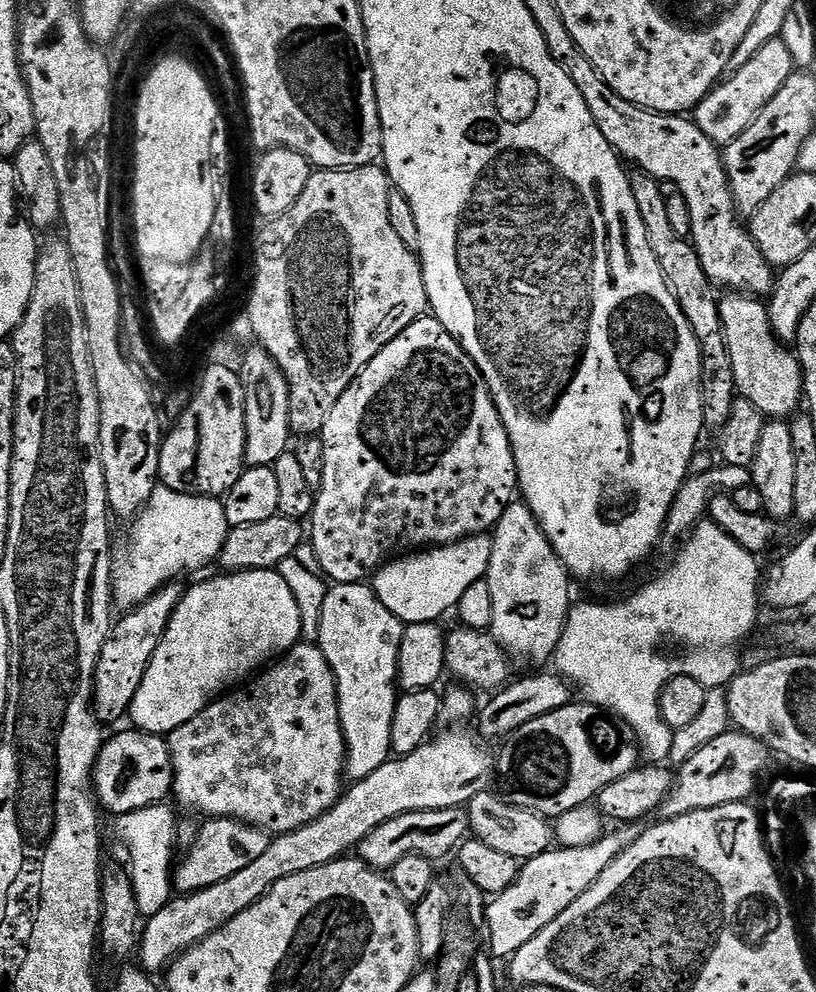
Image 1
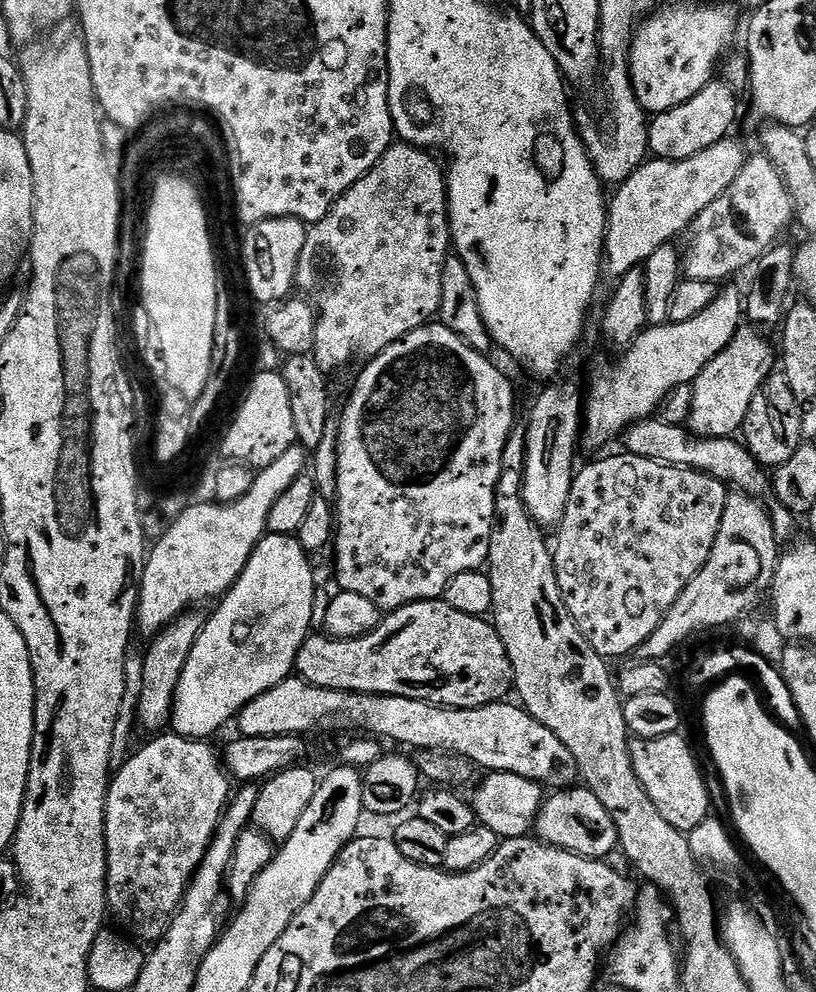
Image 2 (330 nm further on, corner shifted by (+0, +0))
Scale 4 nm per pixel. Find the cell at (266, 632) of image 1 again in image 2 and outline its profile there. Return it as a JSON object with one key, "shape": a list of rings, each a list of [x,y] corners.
{"shape":[[[268,534],[263,540],[258,542],[258,546],[252,551],[252,557],[246,562],[242,574],[236,579],[235,584],[224,593],[222,599],[215,605],[216,613],[213,611],[209,615],[206,626],[198,634],[198,642],[194,642],[194,650],[190,650],[190,658],[186,658],[186,670],[182,670],[182,678],[176,687],[176,693],[172,699],[172,719],[170,721],[171,731],[177,736],[189,736],[191,740],[208,740],[223,726],[239,716],[241,710],[254,698],[266,694],[274,686],[278,686],[283,680],[289,679],[293,675],[296,666],[296,655],[304,641],[310,635],[310,614],[314,605],[314,594],[318,587],[316,576],[312,573],[312,564],[309,553],[305,552],[300,545],[299,539],[292,534]]]}

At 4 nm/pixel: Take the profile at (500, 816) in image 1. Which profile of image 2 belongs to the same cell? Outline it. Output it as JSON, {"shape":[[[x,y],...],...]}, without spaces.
{"shape":[[[583,786],[561,788],[545,795],[544,804],[536,816],[534,832],[539,839],[550,846],[585,856],[591,860],[603,860],[611,857],[611,852],[615,853],[618,848],[618,830],[614,826],[614,818],[610,818],[606,806],[602,806],[602,802],[598,802],[598,794],[594,794],[589,788]]]}

